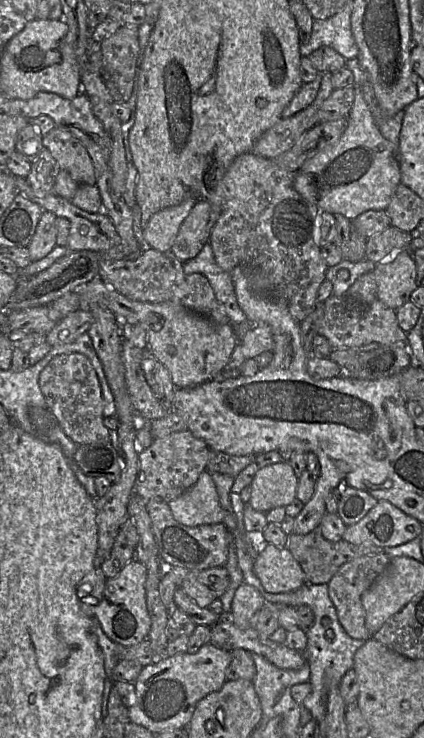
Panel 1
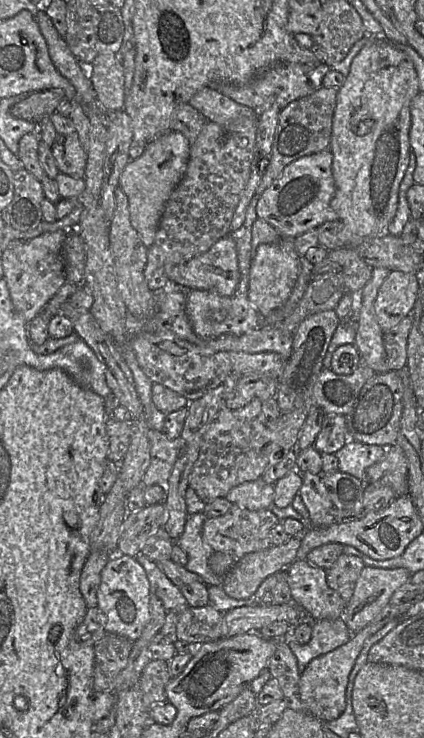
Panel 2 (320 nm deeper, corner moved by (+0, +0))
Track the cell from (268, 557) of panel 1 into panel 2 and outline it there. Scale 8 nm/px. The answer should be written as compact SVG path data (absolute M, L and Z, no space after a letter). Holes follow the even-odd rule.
M296 559L287 566L286 571L293 601L302 606L314 621L342 618L347 603L338 592L328 586L325 569L310 563L307 559Z

